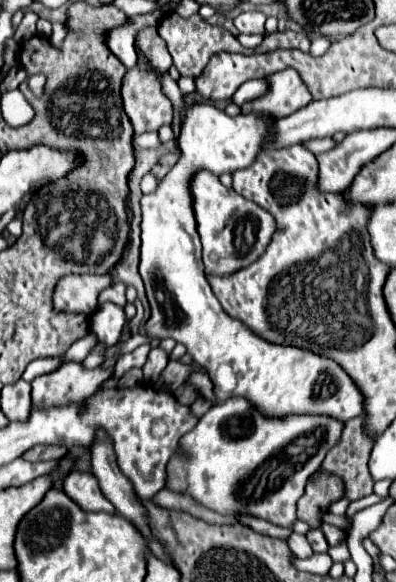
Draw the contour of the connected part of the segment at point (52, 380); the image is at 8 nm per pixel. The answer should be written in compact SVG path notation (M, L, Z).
M64 363L56 371L40 375L32 381L34 405L68 405L79 403L98 390L98 385L110 379L114 367L86 369L82 363Z

